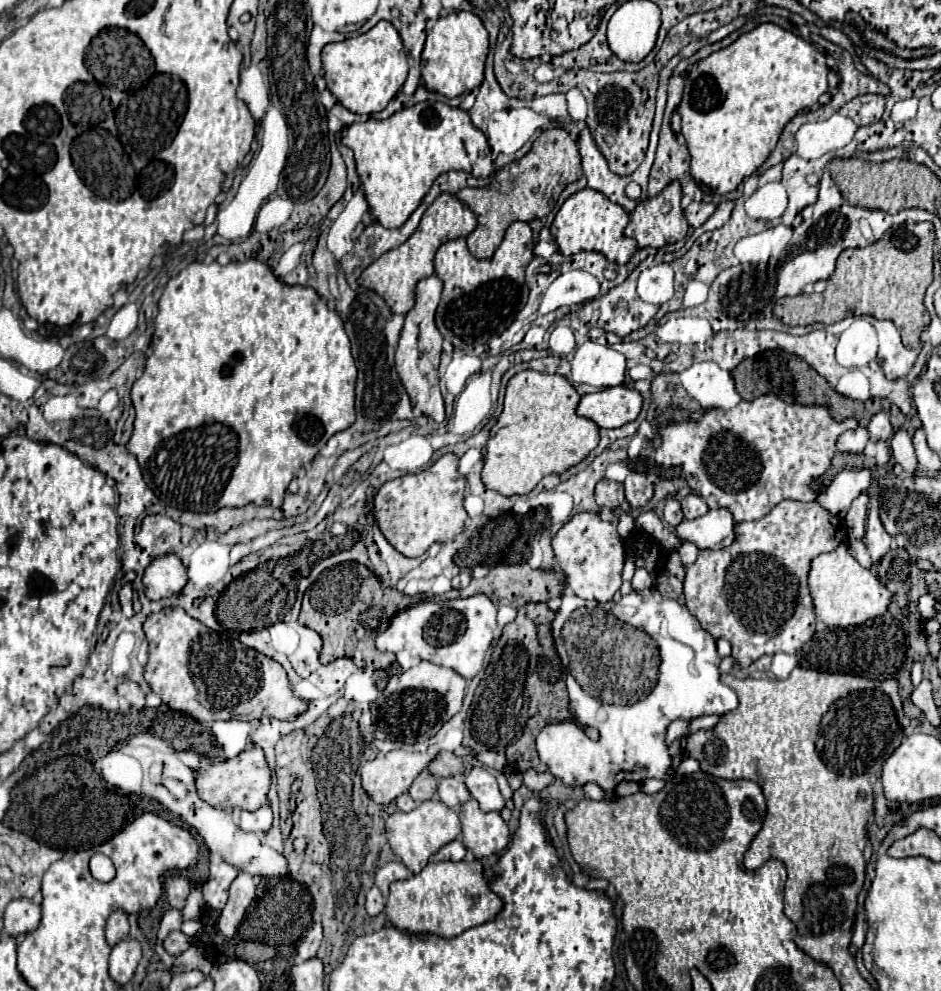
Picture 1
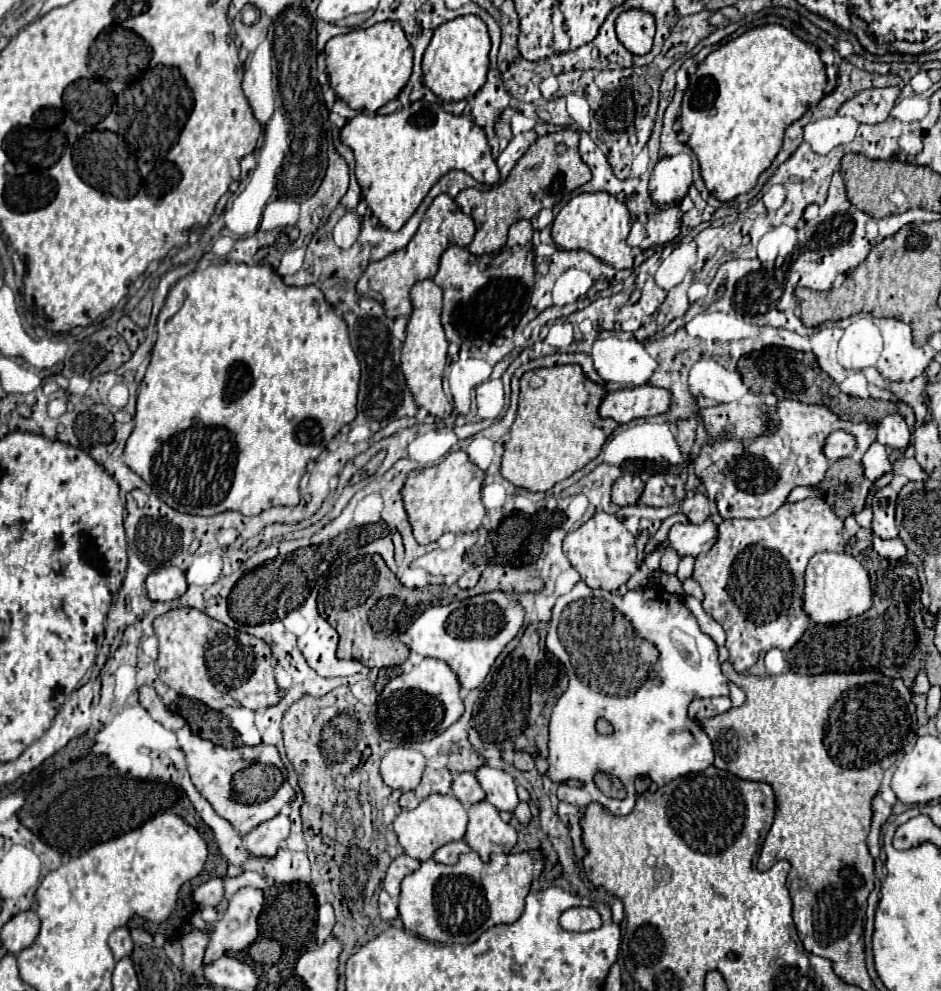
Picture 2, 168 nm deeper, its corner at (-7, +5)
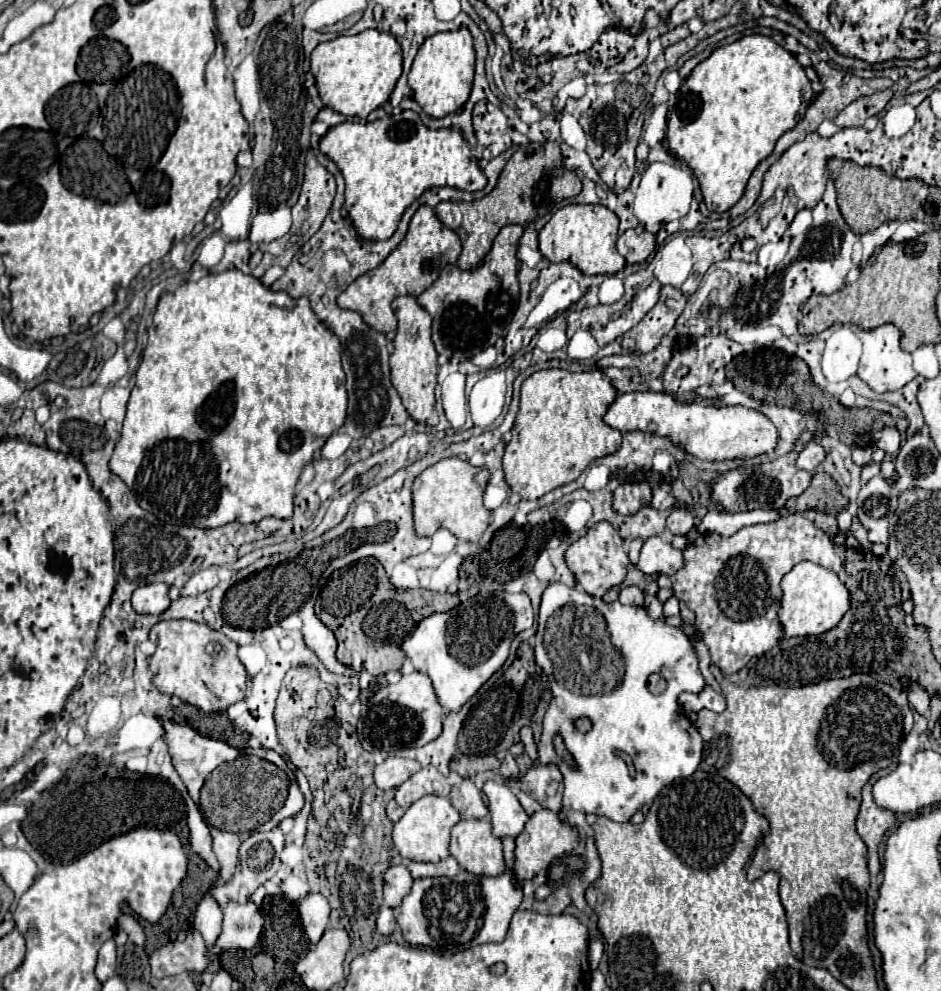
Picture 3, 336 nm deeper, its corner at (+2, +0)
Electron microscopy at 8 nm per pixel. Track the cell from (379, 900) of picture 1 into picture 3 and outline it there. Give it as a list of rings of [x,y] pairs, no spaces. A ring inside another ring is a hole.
[[[382,905],[376,917],[376,931],[380,935],[390,935],[396,929],[396,917],[394,917],[394,909]]]

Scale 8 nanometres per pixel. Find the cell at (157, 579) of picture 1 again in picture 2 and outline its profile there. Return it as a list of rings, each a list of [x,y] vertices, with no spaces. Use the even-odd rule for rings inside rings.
[[[159,568],[147,576],[145,588],[147,588],[149,600],[173,602],[181,598],[187,590],[185,572],[179,568]]]

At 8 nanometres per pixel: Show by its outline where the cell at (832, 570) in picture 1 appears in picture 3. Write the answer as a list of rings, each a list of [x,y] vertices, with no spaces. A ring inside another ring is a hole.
[[[812,561],[798,563],[790,573],[782,579],[782,603],[778,619],[784,627],[786,637],[802,637],[802,635],[820,635],[838,625],[844,613],[850,609],[850,591],[840,581],[840,577]]]

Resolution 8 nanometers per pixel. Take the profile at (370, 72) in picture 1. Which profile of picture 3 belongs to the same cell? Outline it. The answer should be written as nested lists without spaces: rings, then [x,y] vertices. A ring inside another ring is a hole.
[[[366,29],[352,37],[340,35],[328,43],[320,43],[310,59],[324,105],[346,117],[368,117],[390,99],[402,75],[402,49],[396,37],[378,29]]]

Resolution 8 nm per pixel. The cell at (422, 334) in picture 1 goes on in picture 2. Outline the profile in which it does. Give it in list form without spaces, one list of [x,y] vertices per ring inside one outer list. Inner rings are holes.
[[[421,280],[411,288],[411,304],[413,304],[413,314],[407,324],[407,338],[403,342],[401,350],[401,370],[405,376],[405,382],[415,398],[415,404],[425,408],[429,414],[439,416],[439,418],[449,418],[453,406],[443,394],[443,370],[447,360],[447,338],[441,326],[441,298],[443,290],[433,282],[433,280]]]

